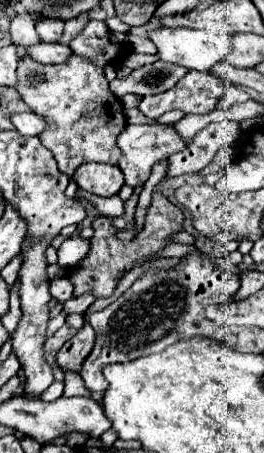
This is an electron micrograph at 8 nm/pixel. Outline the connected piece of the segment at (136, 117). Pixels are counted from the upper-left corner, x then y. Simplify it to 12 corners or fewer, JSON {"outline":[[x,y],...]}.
{"outline":[[138,108],[124,110],[128,124],[151,125],[157,120],[143,115]]}

